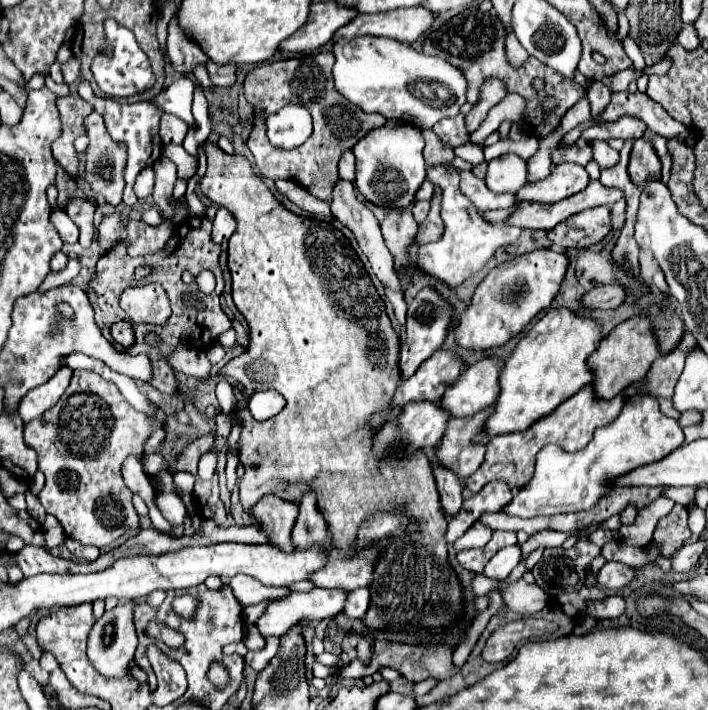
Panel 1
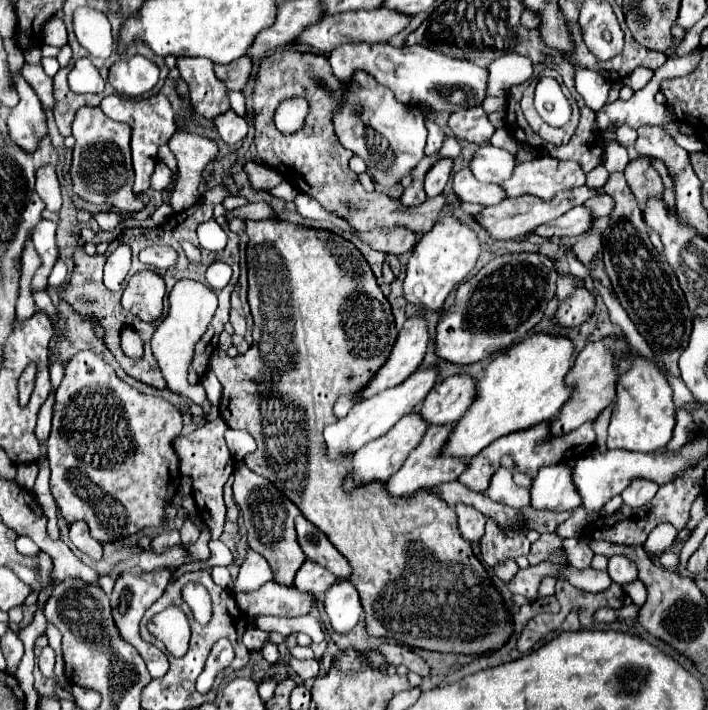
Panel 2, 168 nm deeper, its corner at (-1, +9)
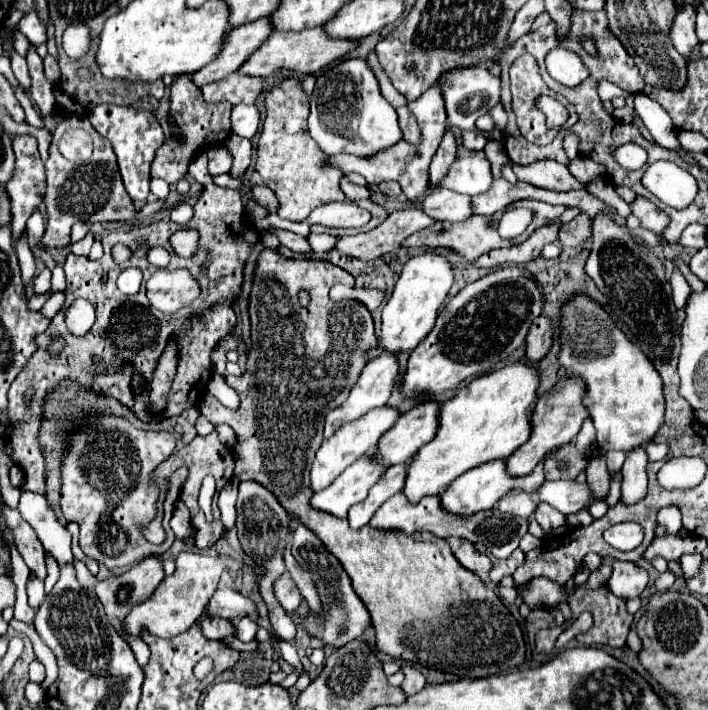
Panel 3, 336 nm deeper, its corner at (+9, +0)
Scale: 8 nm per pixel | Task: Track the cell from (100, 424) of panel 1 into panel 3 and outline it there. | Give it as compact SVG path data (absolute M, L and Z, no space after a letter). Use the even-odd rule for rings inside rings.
M76 415L66 417L64 421L72 423L72 431L68 433L68 447L62 451L60 457L60 509L66 521L76 521L80 525L80 549L86 557L96 559L98 563L104 563L108 569L124 567L136 561L142 561L144 557L152 553L160 553L160 549L152 543L148 543L136 523L146 521L154 515L154 503L158 499L158 489L148 485L146 477L156 469L162 461L166 461L174 447L176 439L170 431L142 431L136 429L132 423L128 423L126 417L120 415Z

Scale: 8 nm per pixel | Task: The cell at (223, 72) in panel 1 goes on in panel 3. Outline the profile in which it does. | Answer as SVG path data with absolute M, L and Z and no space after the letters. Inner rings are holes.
M234 73L232 77L226 77L218 83L204 85L202 93L206 101L218 103L218 101L228 101L232 105L236 103L254 103L258 93L262 91L264 83L260 77L248 77L242 73Z

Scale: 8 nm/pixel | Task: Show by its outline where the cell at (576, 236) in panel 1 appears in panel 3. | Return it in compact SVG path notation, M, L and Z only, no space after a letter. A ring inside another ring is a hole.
M562 223L540 227L524 243L512 245L508 249L496 249L492 253L486 253L484 257L476 259L476 265L478 267L500 267L504 263L526 263L526 261L532 261L532 259L536 259L540 255L542 247L546 243L554 243L558 239L560 227L562 227Z

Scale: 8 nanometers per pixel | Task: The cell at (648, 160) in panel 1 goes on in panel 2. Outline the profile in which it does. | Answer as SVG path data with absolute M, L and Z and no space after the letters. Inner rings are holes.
M640 158L640 160L630 162L628 168L626 168L626 178L628 178L630 190L632 190L634 198L636 198L636 202L642 208L644 208L644 204L646 204L648 198L652 198L652 196L662 198L662 190L664 190L662 178L650 166L648 158Z

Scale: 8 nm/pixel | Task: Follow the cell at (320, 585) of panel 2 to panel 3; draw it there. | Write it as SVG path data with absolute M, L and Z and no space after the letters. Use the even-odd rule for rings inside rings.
M288 571L276 581L274 593L276 593L276 597L278 597L278 601L280 601L280 605L284 607L286 613L294 613L300 607L300 603L302 603L302 593L294 585L294 581L292 581Z

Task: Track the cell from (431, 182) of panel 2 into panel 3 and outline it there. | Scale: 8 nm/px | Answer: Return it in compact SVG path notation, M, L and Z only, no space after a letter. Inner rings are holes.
M446 131L446 135L444 135L444 139L442 139L434 159L432 159L432 165L430 165L430 185L432 187L438 185L444 179L444 175L450 169L450 165L454 163L454 159L456 159L456 145L458 145L456 135L452 131Z

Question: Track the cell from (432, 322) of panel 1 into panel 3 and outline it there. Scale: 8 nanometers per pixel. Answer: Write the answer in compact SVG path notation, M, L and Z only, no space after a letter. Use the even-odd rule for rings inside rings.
M384 351L384 353L380 353L380 357L376 357L374 361L370 361L370 363L366 365L366 369L360 373L358 383L350 389L348 399L346 399L340 407L332 409L332 411L326 415L324 437L330 437L340 425L344 425L344 423L348 423L348 421L354 421L356 417L362 417L368 409L386 405L386 401L390 399L390 393L392 393L392 389L394 389L398 371L400 371L400 365L398 365L398 355L396 355L396 353L388 353L388 351Z

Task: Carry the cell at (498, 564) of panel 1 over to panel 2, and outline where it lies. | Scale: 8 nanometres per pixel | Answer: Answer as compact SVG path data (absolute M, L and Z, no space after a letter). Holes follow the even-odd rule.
M506 560L504 564L500 564L500 566L493 568L493 574L501 579L506 586L506 584L516 575L518 570L519 567L514 560Z

